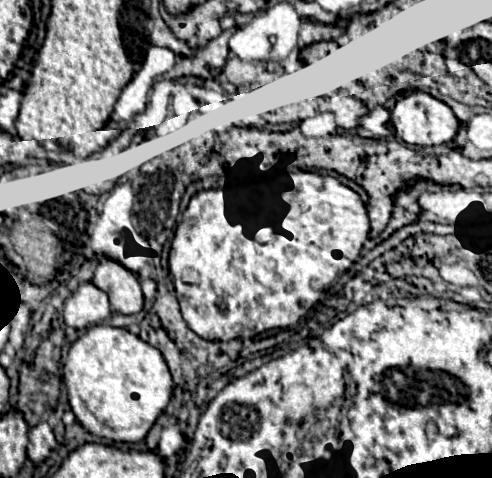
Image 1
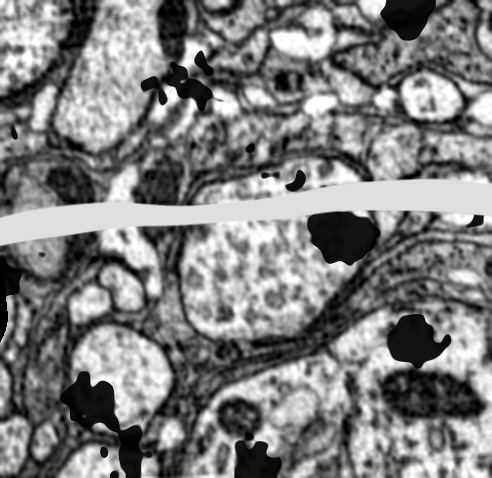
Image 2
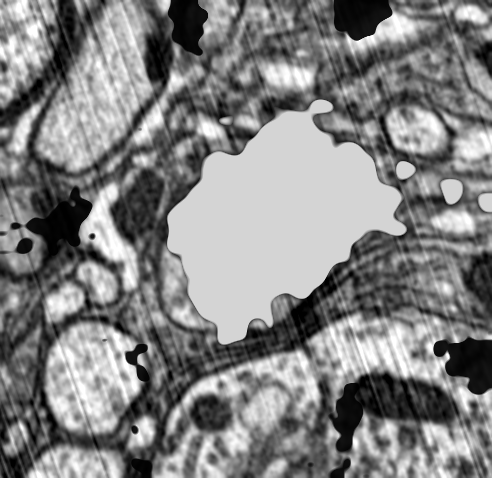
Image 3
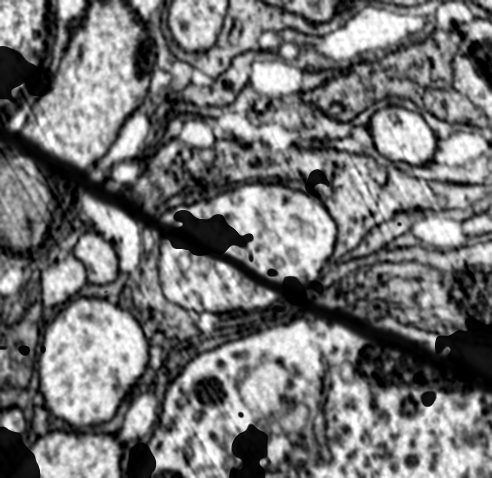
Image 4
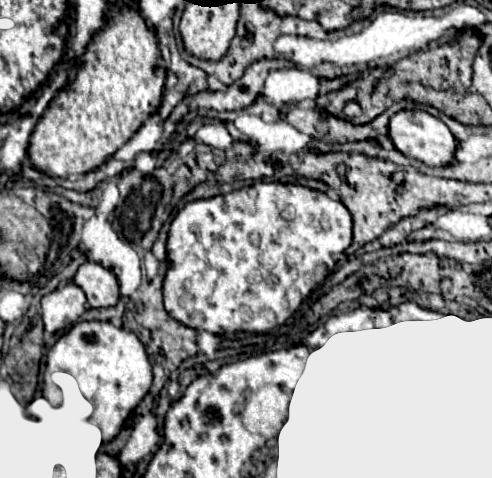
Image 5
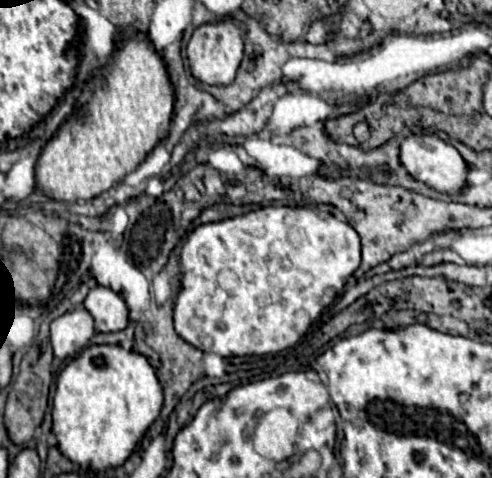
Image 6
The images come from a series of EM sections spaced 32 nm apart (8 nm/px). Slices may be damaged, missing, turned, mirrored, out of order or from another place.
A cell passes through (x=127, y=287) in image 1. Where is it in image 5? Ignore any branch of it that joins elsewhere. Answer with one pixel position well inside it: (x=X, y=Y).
(x=101, y=286)

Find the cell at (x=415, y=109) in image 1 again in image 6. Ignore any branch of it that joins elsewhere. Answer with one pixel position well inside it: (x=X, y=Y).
(x=431, y=161)

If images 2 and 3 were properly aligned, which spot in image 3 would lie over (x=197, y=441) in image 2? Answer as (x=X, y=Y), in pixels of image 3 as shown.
(x=168, y=438)

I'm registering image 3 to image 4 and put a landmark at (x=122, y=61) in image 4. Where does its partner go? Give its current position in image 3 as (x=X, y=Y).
(x=137, y=61)

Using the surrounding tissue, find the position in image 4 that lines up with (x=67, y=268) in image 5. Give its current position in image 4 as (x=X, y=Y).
(x=68, y=240)

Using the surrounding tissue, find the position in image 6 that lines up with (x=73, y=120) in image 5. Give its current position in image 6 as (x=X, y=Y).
(x=82, y=143)

